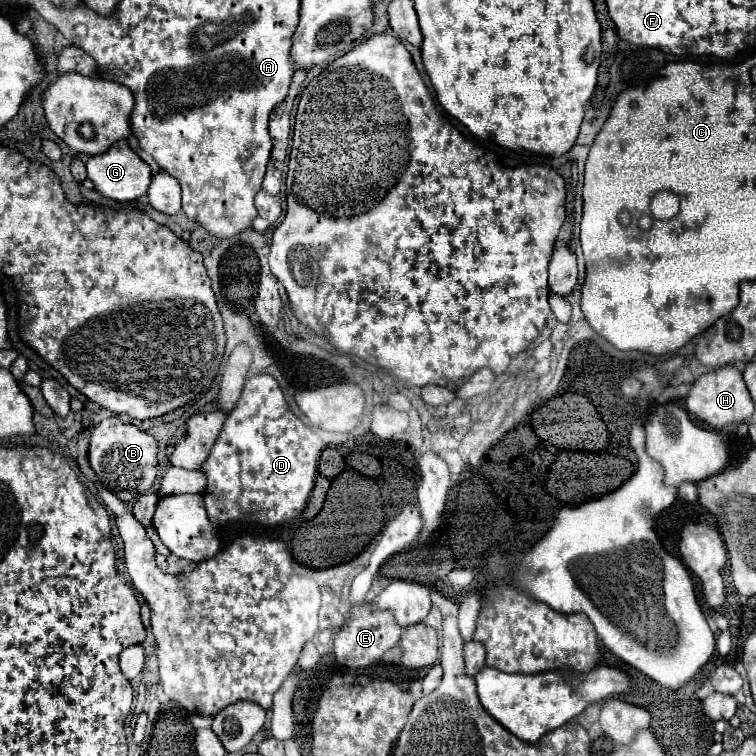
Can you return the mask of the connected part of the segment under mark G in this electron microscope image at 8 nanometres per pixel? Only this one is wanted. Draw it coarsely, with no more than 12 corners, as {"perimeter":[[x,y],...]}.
{"perimeter":[[120,140],[86,164],[96,190],[118,202],[148,192],[150,168]]}

